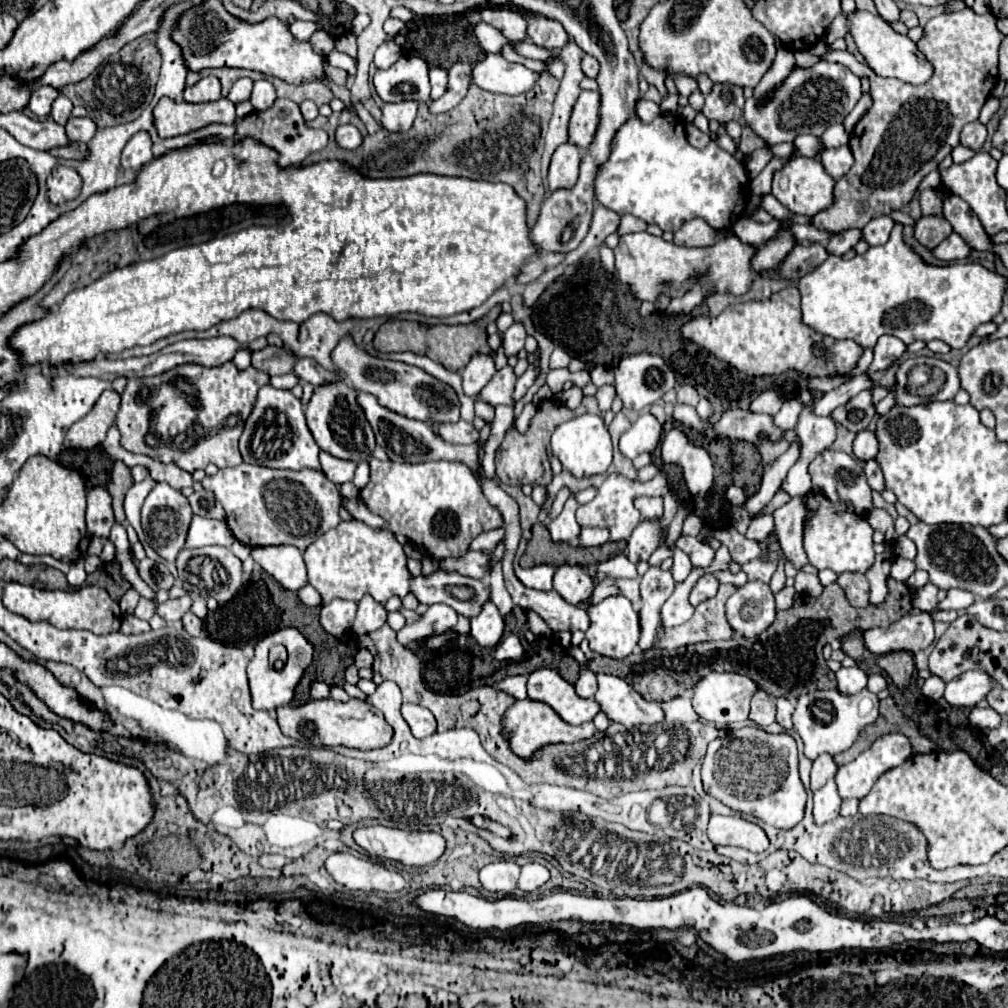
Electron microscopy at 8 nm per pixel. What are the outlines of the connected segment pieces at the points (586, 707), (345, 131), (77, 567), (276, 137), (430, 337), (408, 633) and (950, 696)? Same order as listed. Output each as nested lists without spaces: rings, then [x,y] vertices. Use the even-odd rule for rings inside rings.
[[[550,668],[536,670],[528,676],[528,698],[546,702],[568,724],[592,722],[600,712],[600,704],[594,698],[580,698],[574,686]]]
[[[346,124],[346,126],[340,126],[336,130],[336,142],[344,150],[356,150],[362,144],[362,134],[356,126]]]
[[[80,558],[78,562],[74,562],[74,564],[70,566],[70,572],[68,572],[66,576],[68,576],[68,582],[70,582],[72,586],[82,586],[82,584],[84,584],[84,580],[86,580],[86,572],[84,572],[84,560]]]
[[[278,98],[276,104],[266,110],[266,112],[252,112],[248,116],[244,116],[242,120],[236,122],[236,134],[234,140],[242,142],[246,138],[254,138],[256,142],[272,148],[278,152],[278,160],[276,164],[280,168],[290,168],[300,164],[306,156],[310,156],[312,152],[318,152],[322,148],[326,148],[328,144],[328,134],[324,130],[314,130],[308,128],[302,114],[300,114],[300,106],[288,98]]]
[[[494,308],[488,316],[484,316],[478,322],[472,324],[458,324],[458,326],[424,326],[424,324],[416,324],[416,322],[408,322],[408,320],[390,320],[384,322],[376,336],[374,336],[374,346],[380,352],[416,352],[416,354],[426,354],[428,358],[440,362],[444,368],[448,370],[462,370],[474,354],[478,354],[480,350],[484,350],[484,354],[492,354],[492,348],[488,346],[486,340],[486,326],[488,322],[496,320],[498,316],[498,308]]]
[[[432,604],[424,616],[420,616],[418,622],[404,626],[398,632],[398,642],[408,646],[410,642],[422,640],[426,636],[436,636],[436,634],[444,634],[450,632],[456,626],[458,614],[446,606],[446,604]]]
[[[970,670],[946,684],[944,698],[952,708],[972,708],[996,686],[994,678],[982,670]]]

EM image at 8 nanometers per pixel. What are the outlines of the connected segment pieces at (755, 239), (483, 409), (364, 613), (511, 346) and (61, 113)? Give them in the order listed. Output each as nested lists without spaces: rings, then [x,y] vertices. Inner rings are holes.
[[[740,218],[732,230],[734,234],[744,242],[744,244],[750,244],[750,246],[760,246],[762,242],[766,242],[770,236],[774,236],[774,232],[778,232],[778,220],[772,220],[768,224],[762,224],[762,222],[756,222],[752,218]]]
[[[476,400],[476,416],[482,418],[486,424],[490,424],[492,418],[494,418],[494,408],[490,404],[484,404],[484,402]]]
[[[366,594],[360,602],[358,602],[358,614],[354,620],[354,632],[356,634],[368,634],[378,630],[382,624],[386,624],[386,608],[376,602],[370,594]]]
[[[514,322],[506,332],[504,332],[504,354],[510,358],[510,356],[516,356],[522,348],[524,348],[524,338],[526,338],[526,332],[524,332],[524,326],[520,322]]]
[[[58,94],[58,98],[52,102],[52,112],[50,116],[58,122],[58,124],[66,124],[66,120],[70,118],[70,112],[72,112],[72,102],[64,96],[64,94]]]

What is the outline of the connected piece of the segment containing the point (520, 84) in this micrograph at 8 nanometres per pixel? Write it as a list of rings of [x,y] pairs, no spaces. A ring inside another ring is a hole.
[[[486,54],[486,58],[474,66],[472,78],[474,76],[480,88],[510,96],[526,94],[540,78],[538,72],[532,72],[522,64],[512,64],[500,54]]]

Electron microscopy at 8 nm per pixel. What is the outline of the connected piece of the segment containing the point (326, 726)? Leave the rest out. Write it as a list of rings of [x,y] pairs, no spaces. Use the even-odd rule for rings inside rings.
[[[332,698],[312,700],[298,708],[282,706],[276,710],[276,714],[278,714],[278,724],[282,728],[282,734],[298,742],[304,742],[308,746],[348,746],[358,750],[374,750],[374,748],[388,746],[394,736],[392,726],[384,720],[378,708],[354,698],[348,702],[336,702]]]

